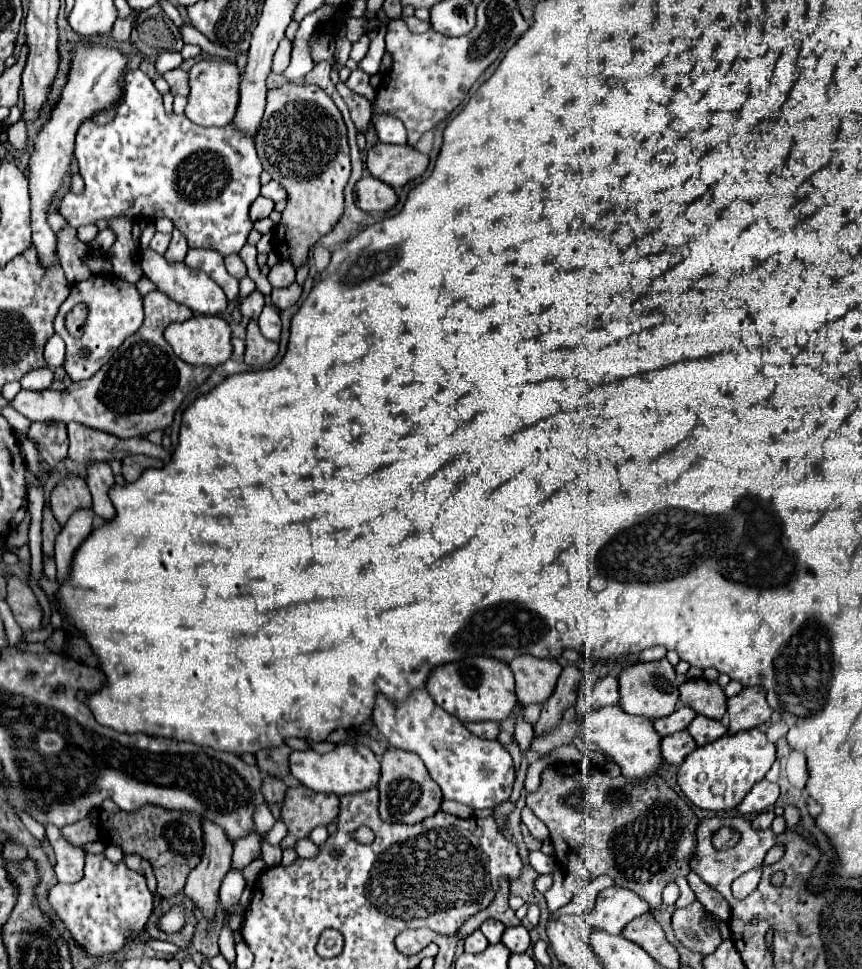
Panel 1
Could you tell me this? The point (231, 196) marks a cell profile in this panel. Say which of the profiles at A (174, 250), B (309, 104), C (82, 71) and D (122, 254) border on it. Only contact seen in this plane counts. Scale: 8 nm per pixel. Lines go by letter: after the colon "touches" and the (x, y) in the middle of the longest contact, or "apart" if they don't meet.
A: touches (183, 234)
B: touches (257, 155)
C: touches (75, 135)
D: touches (121, 214)

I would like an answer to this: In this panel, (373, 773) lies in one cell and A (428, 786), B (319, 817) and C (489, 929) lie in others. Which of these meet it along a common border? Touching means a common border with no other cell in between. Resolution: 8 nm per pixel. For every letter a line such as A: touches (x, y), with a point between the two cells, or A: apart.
A: touches (380, 772)
B: touches (318, 791)
C: apart

